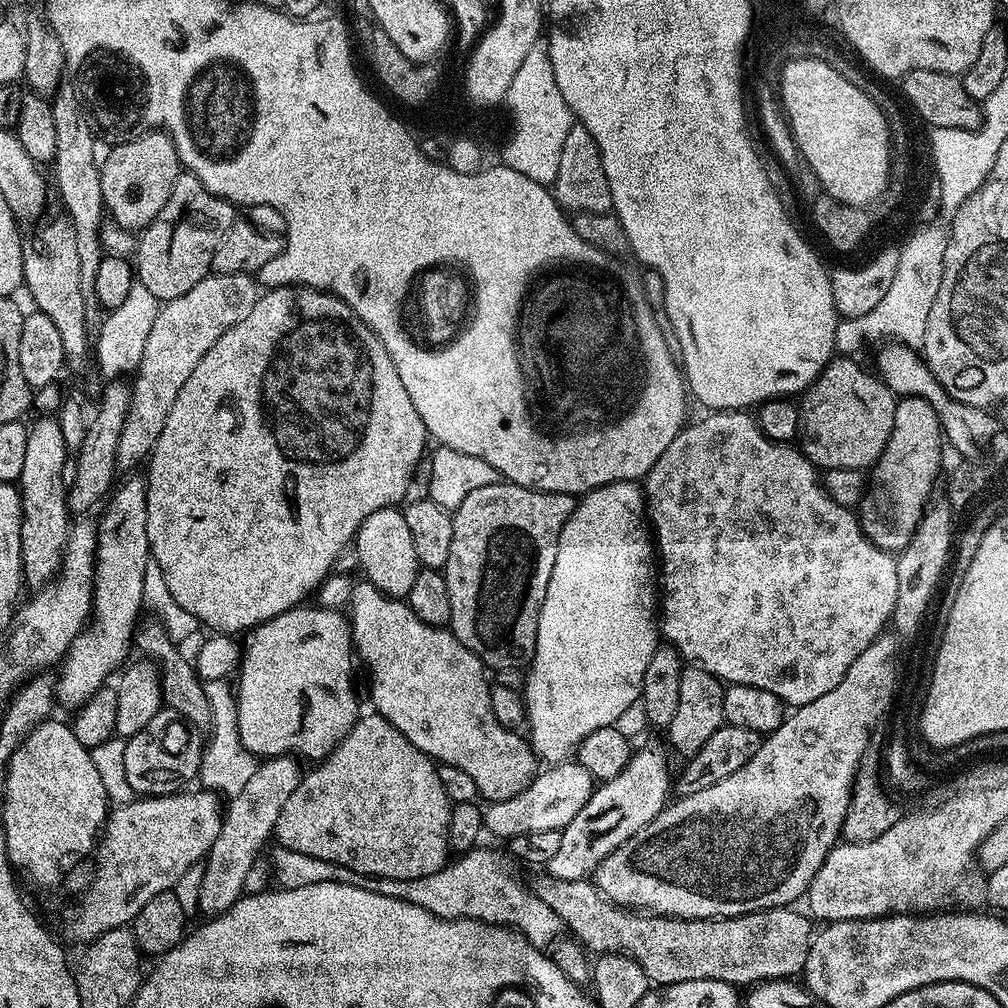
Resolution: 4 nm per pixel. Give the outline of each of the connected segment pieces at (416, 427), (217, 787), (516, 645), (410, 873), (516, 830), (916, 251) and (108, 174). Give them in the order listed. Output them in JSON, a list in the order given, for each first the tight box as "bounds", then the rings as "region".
[{"bounds":[146,284,430,634],"region":[[[294,284],[272,286],[265,292],[268,293],[265,296],[263,293],[257,299],[256,305],[252,307],[250,314],[246,314],[246,318],[242,318],[242,322],[238,322],[230,330],[226,330],[226,334],[222,334],[222,338],[218,338],[218,342],[214,342],[214,346],[210,346],[210,350],[206,350],[206,358],[202,358],[202,362],[198,362],[194,374],[190,374],[190,378],[186,378],[182,390],[178,390],[178,398],[174,398],[174,406],[170,406],[170,414],[166,414],[166,426],[162,426],[162,434],[158,434],[158,442],[152,447],[152,454],[146,461],[146,469],[148,468],[148,472],[146,471],[148,485],[146,490],[146,538],[151,559],[158,562],[158,566],[162,570],[162,578],[166,578],[166,586],[170,586],[170,594],[174,598],[174,602],[178,602],[178,606],[182,606],[182,610],[194,614],[194,618],[198,618],[205,629],[212,628],[208,630],[216,634],[244,634],[286,610],[303,605],[307,601],[304,599],[308,594],[315,593],[320,585],[328,579],[330,573],[335,569],[332,567],[335,566],[336,559],[343,554],[344,547],[347,544],[349,547],[355,541],[356,532],[362,526],[362,522],[366,522],[366,518],[370,518],[370,514],[374,514],[374,510],[390,508],[403,501],[406,486],[410,483],[415,467],[418,466],[419,460],[426,456],[424,443],[429,443],[430,440],[418,410],[414,410],[414,402],[410,402],[410,394],[406,394],[406,386],[402,386],[402,378],[398,378],[398,370],[394,370],[394,362],[390,362],[390,354],[386,354],[386,346],[382,346],[380,339],[357,318],[354,310],[350,310],[350,306],[344,300],[339,300],[331,292],[322,292],[318,288],[306,288]]]},{"bounds":[198,680,257,798],"region":[[[206,680],[203,681],[203,686],[206,702],[209,703],[212,715],[210,729],[212,737],[209,740],[207,737],[200,754],[198,784],[201,789],[231,798],[242,794],[242,786],[246,786],[246,782],[250,782],[250,774],[254,774],[252,763],[257,760],[257,757],[251,756],[246,750],[246,746],[242,746],[242,738],[238,734],[233,685],[228,680]]]},{"bounds":[442,482,577,669],"region":[[[501,482],[472,491],[466,502],[452,512],[454,538],[450,538],[450,558],[446,558],[442,569],[450,594],[450,630],[489,669],[516,668],[531,661],[542,598],[546,598],[546,586],[558,554],[558,538],[577,503],[574,496],[535,492],[532,488]]]},{"bounds":[274,714,452,880],"region":[[[367,714],[361,715],[357,719],[356,725],[346,734],[346,738],[342,738],[339,746],[325,760],[319,761],[313,768],[316,768],[313,772],[305,771],[301,775],[298,782],[298,790],[294,790],[294,794],[290,794],[290,799],[286,802],[286,806],[282,806],[282,812],[278,814],[274,840],[279,847],[289,848],[298,854],[306,854],[310,858],[318,858],[322,862],[337,864],[346,870],[354,870],[363,876],[394,878],[395,880],[422,878],[426,874],[434,874],[438,870],[442,870],[444,865],[449,863],[450,849],[446,838],[446,830],[448,829],[448,819],[450,818],[452,804],[444,792],[437,765],[431,756],[428,756],[422,750],[418,750],[418,746],[414,746],[403,734],[398,730],[394,730],[394,726],[390,726],[390,722],[386,722],[386,718],[375,714],[369,714],[369,716]]]},{"bounds":[484,762,594,842],"region":[[[575,762],[548,766],[514,798],[491,801],[484,808],[484,826],[489,833],[501,836],[504,842],[513,840],[518,834],[530,834],[530,830],[562,830],[586,806],[592,797],[594,781],[590,770]]]},{"bounds":[834,226,949,354],"region":[[[922,226],[900,248],[898,271],[894,282],[886,290],[882,302],[870,310],[870,314],[841,319],[834,330],[834,346],[840,354],[860,354],[867,344],[883,345],[885,342],[903,344],[906,348],[919,349],[926,338],[926,318],[930,318],[930,306],[938,298],[938,286],[942,286],[944,255],[948,245],[949,229]]]},{"bounds":[99,130,182,234],"region":[[[161,130],[146,132],[132,141],[111,145],[107,151],[108,153],[105,156],[103,153],[99,161],[102,198],[107,215],[115,227],[125,228],[133,234],[139,233],[147,228],[150,222],[154,222],[154,218],[158,218],[162,206],[166,206],[166,198],[170,198],[170,190],[174,182],[182,175],[182,165],[176,153],[176,147],[167,132]]]}]

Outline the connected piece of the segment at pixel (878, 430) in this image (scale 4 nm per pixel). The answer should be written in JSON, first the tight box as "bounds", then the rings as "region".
{"bounds":[798,358,897,469],"region":[[[833,358],[799,401],[798,444],[817,469],[871,469],[892,436],[897,397],[879,375],[868,373],[856,360]]]}

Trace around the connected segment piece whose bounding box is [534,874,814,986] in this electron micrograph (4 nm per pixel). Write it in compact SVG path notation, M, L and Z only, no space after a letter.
M541 874L534 891L558 918L562 918L565 929L589 953L626 954L646 970L646 978L656 986L695 980L751 986L761 980L796 978L803 973L814 935L813 921L803 911L795 912L797 909L792 906L767 908L741 916L722 916L718 920L679 920L673 916L621 908L607 900L588 878L559 880Z

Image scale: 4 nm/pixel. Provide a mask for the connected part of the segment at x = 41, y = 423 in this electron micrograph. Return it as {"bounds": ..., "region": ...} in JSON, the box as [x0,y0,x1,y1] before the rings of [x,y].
{"bounds":[18,415,70,590],"region":[[[41,415],[35,423],[32,422],[26,438],[26,458],[22,465],[22,474],[18,481],[20,501],[22,502],[22,518],[20,519],[20,567],[22,580],[32,590],[39,590],[60,570],[60,560],[64,557],[64,547],[70,531],[70,511],[66,489],[62,484],[62,466],[66,465],[70,451],[62,436],[59,422],[51,415]]]}

